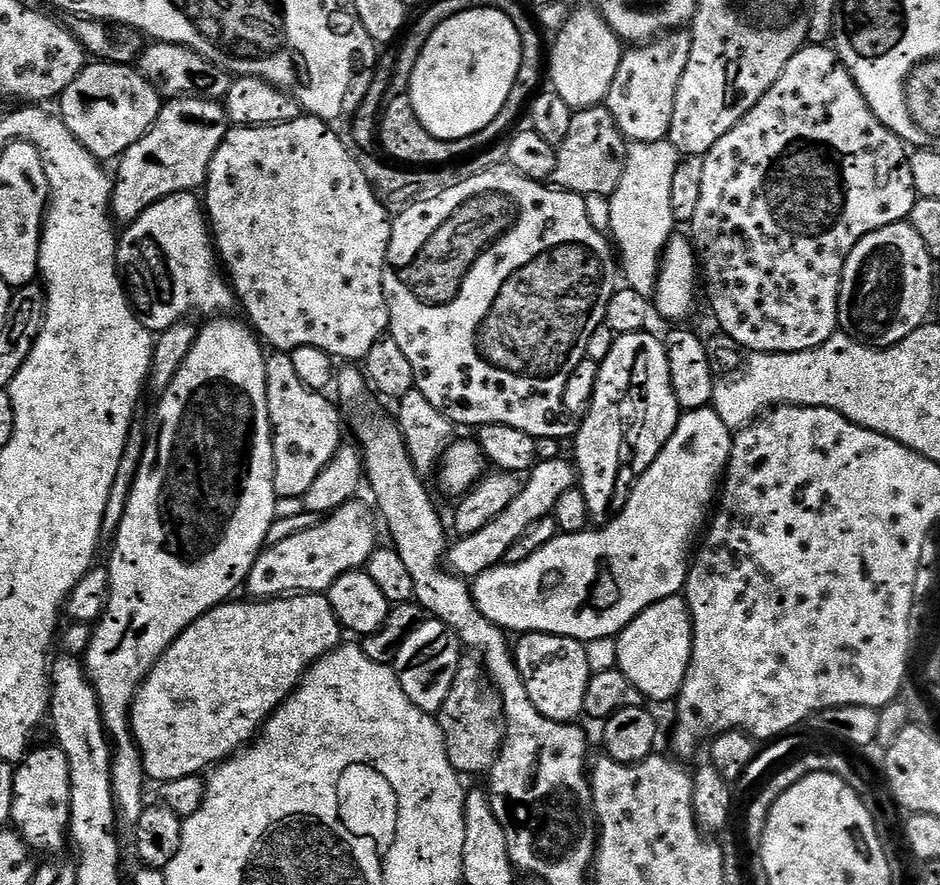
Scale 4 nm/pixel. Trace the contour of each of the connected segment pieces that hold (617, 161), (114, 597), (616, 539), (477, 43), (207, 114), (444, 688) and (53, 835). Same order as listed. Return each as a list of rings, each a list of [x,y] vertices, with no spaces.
[[[607,106],[573,111],[566,142],[562,142],[556,149],[556,169],[550,178],[551,183],[563,191],[585,198],[611,197],[624,173],[628,150],[629,145]]]
[[[224,314],[219,318],[207,321],[205,328],[201,327],[196,333],[194,346],[190,346],[190,354],[186,354],[186,362],[182,362],[178,374],[174,374],[174,382],[165,392],[159,393],[160,405],[156,408],[156,429],[150,432],[144,445],[144,457],[140,463],[140,469],[136,475],[134,486],[130,490],[130,502],[126,502],[126,514],[118,526],[112,548],[112,561],[106,564],[110,574],[110,594],[108,595],[108,607],[105,608],[99,620],[92,629],[90,646],[82,656],[84,667],[88,670],[88,677],[96,688],[100,699],[100,713],[104,719],[104,728],[107,730],[112,745],[112,785],[114,786],[114,798],[116,799],[116,811],[119,819],[134,826],[146,807],[144,800],[144,760],[140,756],[140,749],[136,747],[136,741],[132,738],[130,727],[130,705],[137,688],[144,682],[144,677],[156,665],[156,659],[163,654],[202,614],[206,614],[211,608],[220,604],[227,604],[237,595],[236,592],[245,587],[250,570],[260,553],[268,544],[270,526],[278,519],[276,513],[276,501],[278,499],[274,490],[274,446],[272,445],[272,423],[268,413],[266,402],[266,348],[258,339],[255,331],[243,319],[231,320],[231,315]]]
[[[710,406],[699,408],[693,412],[684,412],[680,417],[678,426],[674,430],[674,434],[668,439],[666,446],[658,454],[658,458],[654,458],[651,466],[645,472],[640,473],[639,479],[632,485],[632,493],[623,509],[617,511],[603,526],[597,527],[600,528],[597,532],[585,530],[583,532],[558,534],[546,546],[542,546],[542,550],[530,554],[530,558],[526,558],[526,562],[518,562],[517,564],[501,562],[496,567],[486,570],[482,575],[475,577],[471,581],[470,587],[472,596],[476,600],[476,608],[482,610],[482,614],[486,614],[486,618],[491,624],[497,624],[499,628],[504,629],[505,633],[508,634],[513,634],[512,632],[516,632],[515,634],[545,632],[546,634],[558,634],[566,638],[587,642],[594,639],[615,637],[634,617],[642,614],[642,610],[654,606],[654,602],[658,602],[662,598],[681,595],[684,590],[684,584],[688,581],[690,557],[693,555],[694,545],[697,543],[698,537],[709,519],[710,509],[717,499],[718,489],[722,484],[722,477],[728,471],[728,459],[732,453],[733,435],[733,429],[728,428],[726,422],[722,422],[722,418],[718,418],[718,414]]]
[[[495,6],[471,8],[442,22],[438,30],[430,34],[414,66],[414,74],[408,79],[406,95],[414,106],[414,114],[418,114],[418,122],[422,122],[434,138],[461,140],[486,130],[486,126],[498,118],[498,110],[506,106],[506,98],[510,97],[520,66],[522,38],[518,38],[514,22],[510,22],[508,15]]]
[[[177,96],[163,105],[154,126],[115,165],[112,215],[127,226],[154,202],[179,192],[195,193],[208,183],[210,162],[230,127],[227,107],[218,100]]]
[[[430,618],[410,634],[392,666],[408,699],[424,712],[436,714],[453,686],[461,655],[462,645],[457,632],[440,620]]]
[[[33,747],[14,768],[11,823],[36,854],[60,852],[70,844],[70,766],[63,750],[51,747]]]

